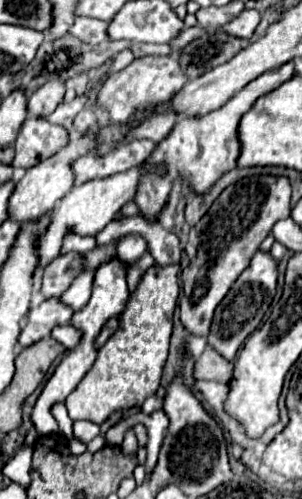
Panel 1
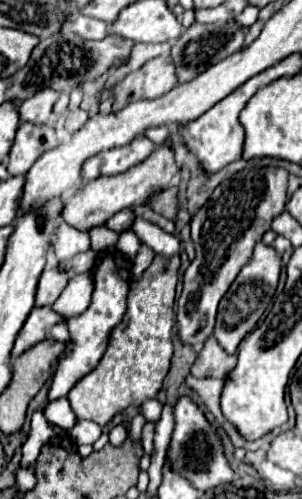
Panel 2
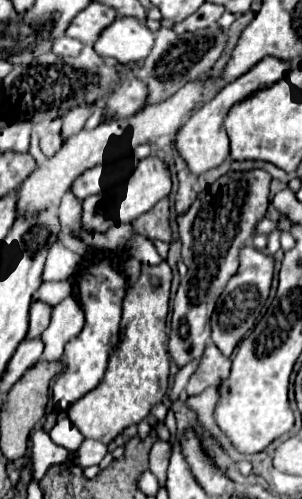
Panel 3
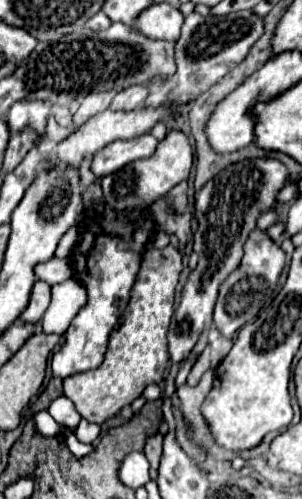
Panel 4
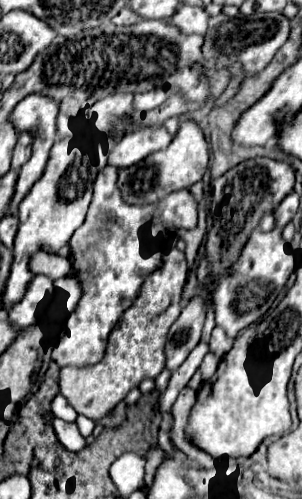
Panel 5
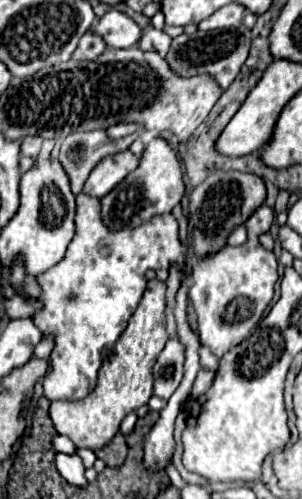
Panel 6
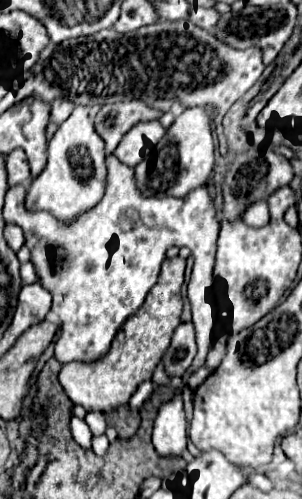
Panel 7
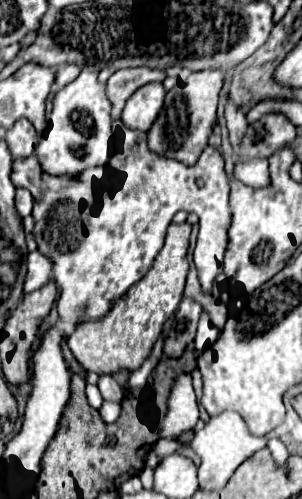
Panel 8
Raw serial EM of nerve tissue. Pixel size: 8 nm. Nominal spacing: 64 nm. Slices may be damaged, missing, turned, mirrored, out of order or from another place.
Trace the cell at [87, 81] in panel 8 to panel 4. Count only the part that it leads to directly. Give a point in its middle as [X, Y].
[49, 209]

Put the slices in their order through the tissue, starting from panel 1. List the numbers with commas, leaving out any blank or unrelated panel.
1, 2, 3, 4, 5, 6, 7, 8

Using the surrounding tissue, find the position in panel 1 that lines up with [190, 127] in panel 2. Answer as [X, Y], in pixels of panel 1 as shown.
[192, 128]

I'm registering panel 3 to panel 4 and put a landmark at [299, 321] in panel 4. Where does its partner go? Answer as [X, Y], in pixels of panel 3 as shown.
[295, 325]

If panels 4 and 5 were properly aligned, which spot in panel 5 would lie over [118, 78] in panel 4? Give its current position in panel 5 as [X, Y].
[135, 76]

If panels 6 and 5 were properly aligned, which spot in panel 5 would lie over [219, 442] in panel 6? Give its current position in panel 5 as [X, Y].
[220, 421]

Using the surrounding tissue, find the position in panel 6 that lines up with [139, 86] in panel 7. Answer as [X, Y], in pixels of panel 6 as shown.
[104, 115]

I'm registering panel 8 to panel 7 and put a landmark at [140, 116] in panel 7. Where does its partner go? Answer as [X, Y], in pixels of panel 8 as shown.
[144, 81]

